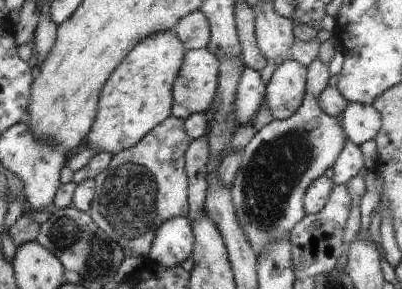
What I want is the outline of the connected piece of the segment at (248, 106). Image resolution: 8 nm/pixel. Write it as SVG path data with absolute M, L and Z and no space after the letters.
M244 67L241 71L233 103L237 123L235 129L256 115L265 94L265 85L262 83L256 70Z

